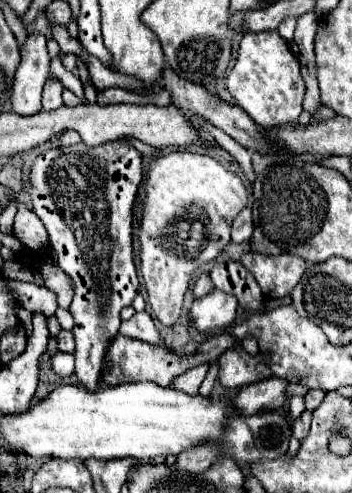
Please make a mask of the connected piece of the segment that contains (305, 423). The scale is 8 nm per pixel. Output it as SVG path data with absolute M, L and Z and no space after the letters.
M304 412L298 420L294 420L294 424L292 424L292 434L302 442L306 436L308 436L308 432L310 432L310 412Z

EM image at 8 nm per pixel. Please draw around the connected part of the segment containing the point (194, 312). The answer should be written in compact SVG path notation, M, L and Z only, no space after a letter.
M214 290L208 296L196 298L188 312L192 326L202 334L212 334L216 330L226 330L236 320L238 300L230 294Z

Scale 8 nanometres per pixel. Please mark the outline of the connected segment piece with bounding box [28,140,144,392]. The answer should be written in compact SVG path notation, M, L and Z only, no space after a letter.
M116 140L94 148L88 148L80 142L64 150L46 150L36 156L28 176L28 194L32 200L32 210L48 230L50 246L58 256L58 266L72 276L76 286L76 294L70 304L70 314L76 322L72 330L76 340L76 378L90 392L98 392L102 388L102 364L106 358L106 346L110 346L112 338L118 334L122 322L120 310L132 304L140 288L132 258L132 206L138 184L142 182L142 174L142 154L132 146L130 140Z

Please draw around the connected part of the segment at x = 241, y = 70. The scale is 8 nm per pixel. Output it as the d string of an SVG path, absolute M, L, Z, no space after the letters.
M278 30L246 34L240 42L236 64L226 82L236 104L244 108L248 116L262 128L294 124L302 112L304 80L300 74L300 62Z

